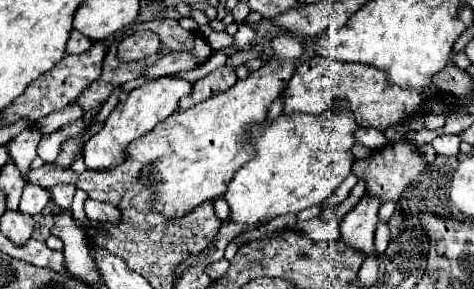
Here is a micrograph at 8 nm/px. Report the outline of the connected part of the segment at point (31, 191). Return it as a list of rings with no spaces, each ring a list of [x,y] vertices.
[[[34,184],[24,186],[24,194],[20,198],[20,212],[28,216],[36,216],[46,208],[46,204],[48,204],[48,192],[44,188]]]

